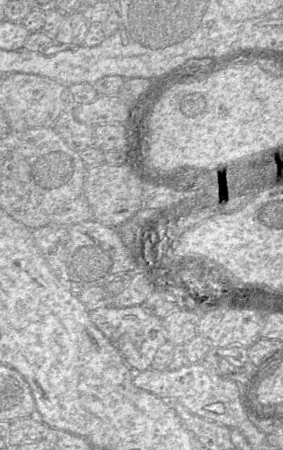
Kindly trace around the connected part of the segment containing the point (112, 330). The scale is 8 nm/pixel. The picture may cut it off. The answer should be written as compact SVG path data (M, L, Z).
M142 305L125 308L102 307L90 311L90 317L94 325L116 347L134 372L151 368L156 351L167 341L162 319L149 313Z

